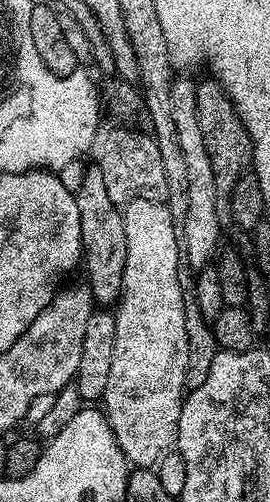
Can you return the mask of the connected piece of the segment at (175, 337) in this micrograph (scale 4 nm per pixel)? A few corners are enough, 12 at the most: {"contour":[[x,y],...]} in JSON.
{"contour":[[165,201],[123,207],[103,400],[137,469],[177,442],[187,326]]}

